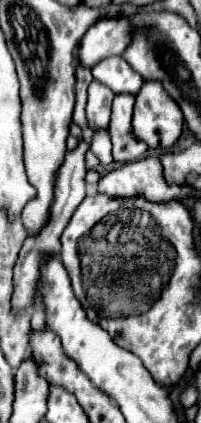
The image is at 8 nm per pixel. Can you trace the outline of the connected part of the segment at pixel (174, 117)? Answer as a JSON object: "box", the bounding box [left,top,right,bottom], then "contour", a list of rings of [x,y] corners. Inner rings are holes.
{"box":[132,81,184,149],"contour":[[[144,81],[136,95],[132,129],[148,147],[168,149],[182,135],[184,117],[176,101],[162,89],[160,81]]]}

